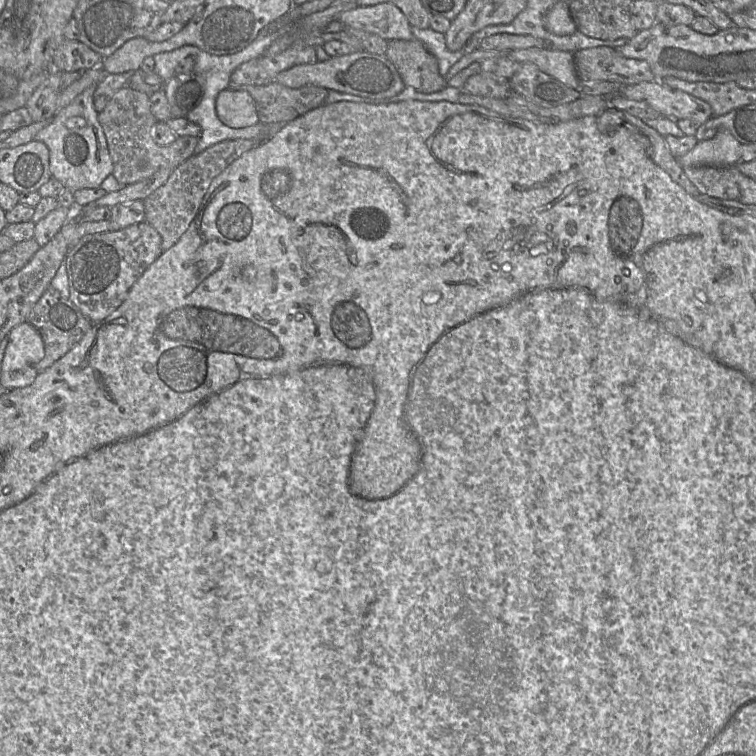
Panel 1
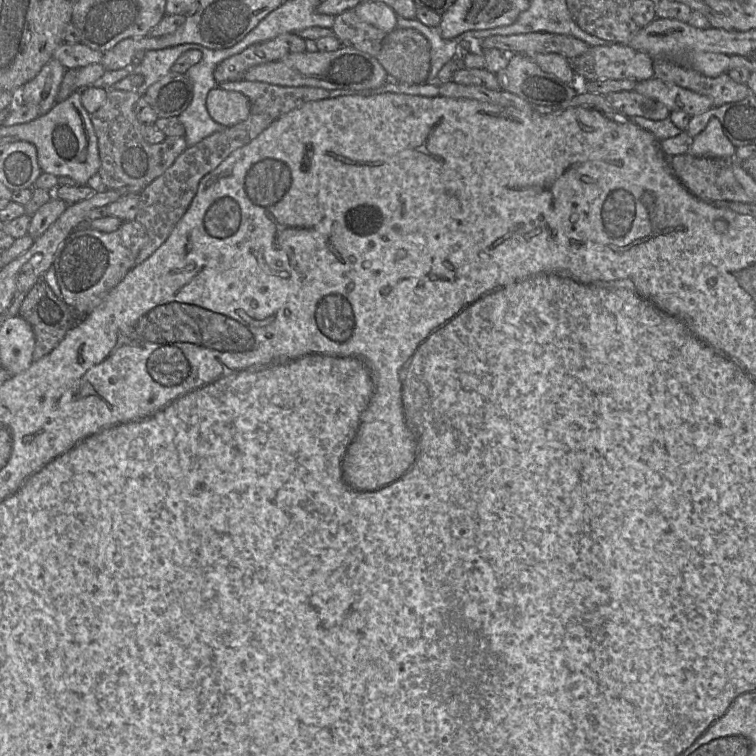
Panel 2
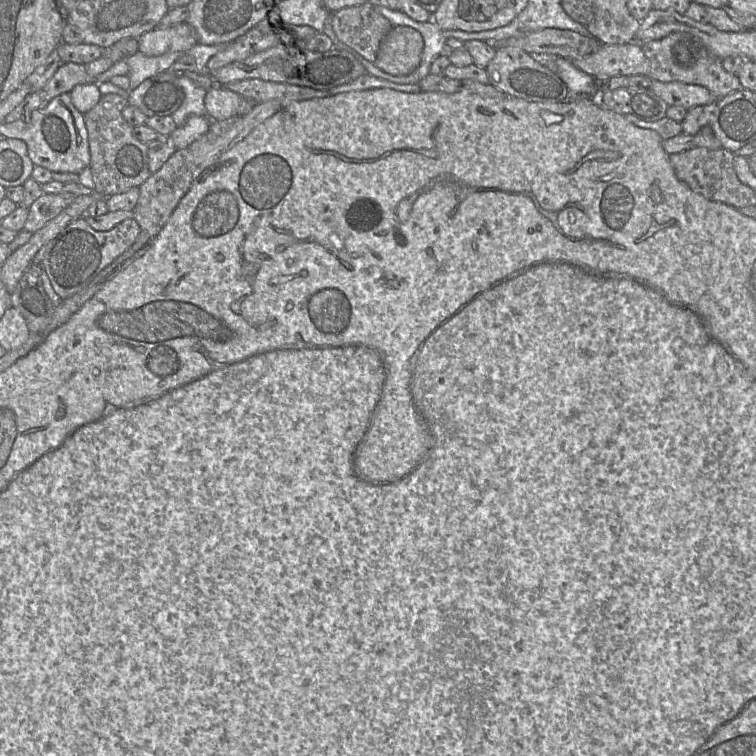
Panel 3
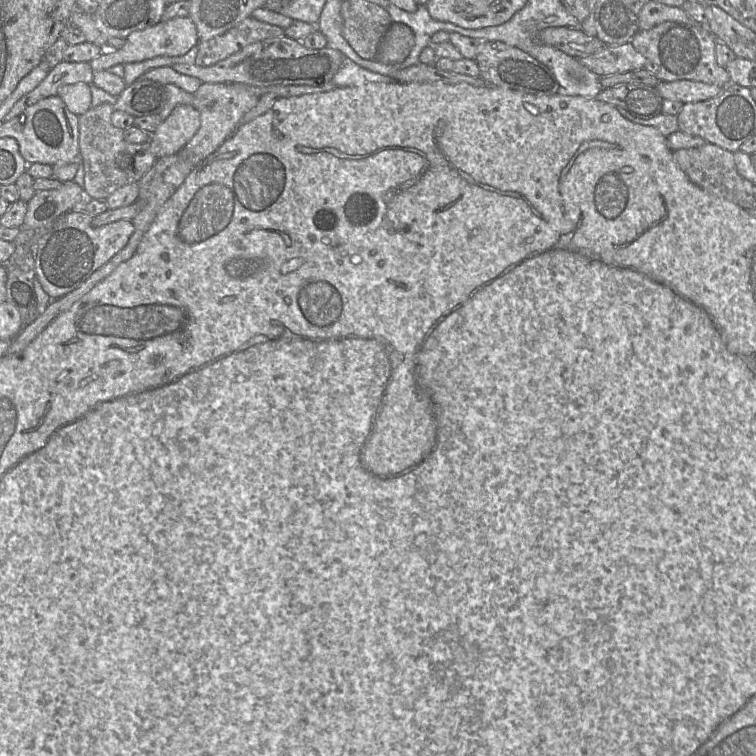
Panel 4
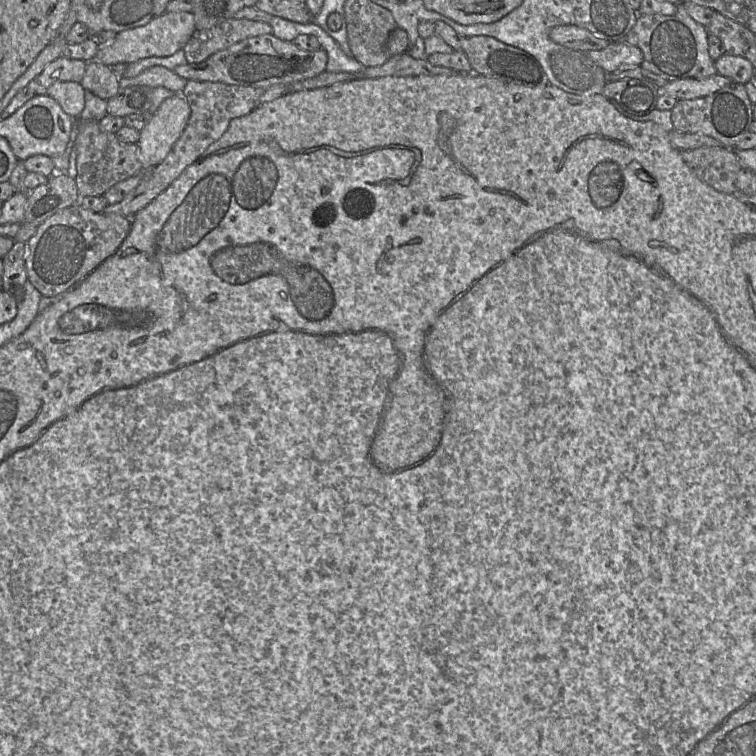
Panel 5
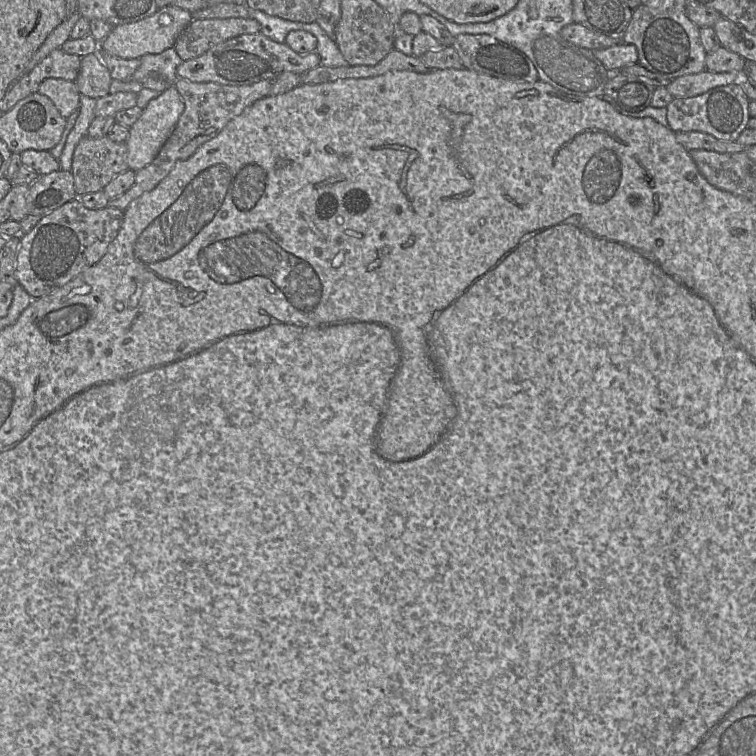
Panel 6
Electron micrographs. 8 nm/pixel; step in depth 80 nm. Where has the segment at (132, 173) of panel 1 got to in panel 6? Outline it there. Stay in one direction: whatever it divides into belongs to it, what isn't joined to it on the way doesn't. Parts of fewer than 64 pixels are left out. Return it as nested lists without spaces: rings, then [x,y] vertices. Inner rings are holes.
[[[83,137],[72,157],[71,173],[77,197],[103,190],[115,177],[129,170],[127,154],[125,143],[113,142],[107,137]]]

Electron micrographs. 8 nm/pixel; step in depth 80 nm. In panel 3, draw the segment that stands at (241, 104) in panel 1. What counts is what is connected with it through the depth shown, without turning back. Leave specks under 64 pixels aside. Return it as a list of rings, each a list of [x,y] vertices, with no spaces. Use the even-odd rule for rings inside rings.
[[[215,86],[205,95],[205,108],[207,116],[213,121],[225,121],[236,118],[241,105],[240,94],[229,90],[223,90]]]

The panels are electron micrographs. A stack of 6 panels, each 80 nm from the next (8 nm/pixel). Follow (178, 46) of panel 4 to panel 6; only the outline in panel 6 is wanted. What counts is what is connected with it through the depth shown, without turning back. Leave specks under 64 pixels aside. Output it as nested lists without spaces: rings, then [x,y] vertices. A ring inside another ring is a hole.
[[[173,5],[165,6],[150,17],[113,27],[100,43],[100,51],[123,59],[140,59],[146,54],[159,54],[174,47],[177,37],[192,20],[193,15],[189,11]]]

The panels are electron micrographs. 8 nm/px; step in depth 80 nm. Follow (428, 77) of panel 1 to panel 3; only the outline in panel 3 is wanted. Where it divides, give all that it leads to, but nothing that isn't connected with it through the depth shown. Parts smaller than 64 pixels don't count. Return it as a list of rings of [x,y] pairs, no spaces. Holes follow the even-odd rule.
[[[392,26],[380,44],[374,64],[394,76],[408,75],[419,66],[423,49],[420,32],[409,26]]]

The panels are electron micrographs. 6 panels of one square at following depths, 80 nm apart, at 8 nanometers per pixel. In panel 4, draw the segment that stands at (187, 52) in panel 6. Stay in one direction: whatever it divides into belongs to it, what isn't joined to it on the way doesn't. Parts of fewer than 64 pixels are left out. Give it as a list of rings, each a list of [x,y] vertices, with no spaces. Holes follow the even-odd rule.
[[[248,17],[222,35],[200,40],[196,45],[198,53],[195,65],[211,66],[249,44],[284,36],[283,28]]]

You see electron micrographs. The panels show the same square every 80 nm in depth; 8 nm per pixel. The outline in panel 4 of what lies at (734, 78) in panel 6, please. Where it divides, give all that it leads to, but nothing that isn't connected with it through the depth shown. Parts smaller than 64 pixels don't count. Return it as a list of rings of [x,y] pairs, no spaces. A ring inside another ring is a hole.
[[[692,80],[661,82],[656,86],[663,99],[683,104],[711,99],[722,92],[724,87]]]

